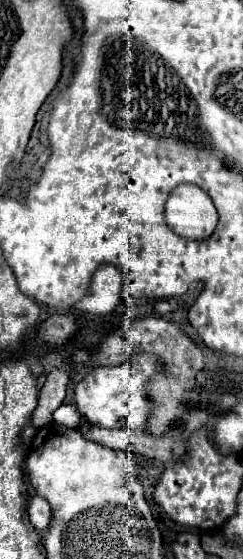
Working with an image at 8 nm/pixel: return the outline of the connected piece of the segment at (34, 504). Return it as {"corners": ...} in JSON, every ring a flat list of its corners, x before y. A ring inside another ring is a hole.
{"corners":[[41,496,29,498,27,514,29,514,31,524,33,524,41,534,45,534,45,530,49,530,51,510,49,510,49,502,45,502,45,498,41,498]]}

